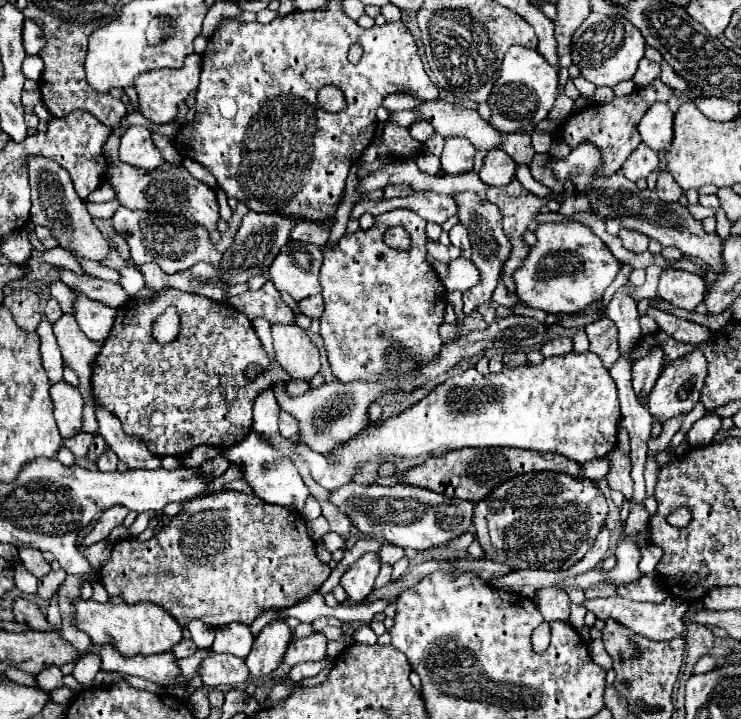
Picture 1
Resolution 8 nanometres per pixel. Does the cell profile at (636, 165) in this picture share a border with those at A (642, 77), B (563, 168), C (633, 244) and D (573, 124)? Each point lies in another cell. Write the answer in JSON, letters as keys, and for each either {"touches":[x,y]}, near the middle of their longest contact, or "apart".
{"A":"apart","B":{"touches":[626,176]},"C":"apart","D":{"touches":[629,156]}}

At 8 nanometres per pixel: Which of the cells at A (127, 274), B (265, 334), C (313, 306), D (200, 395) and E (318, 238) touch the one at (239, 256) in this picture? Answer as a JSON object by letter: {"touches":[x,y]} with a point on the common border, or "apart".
{"A":{"touches":[142,277]},"B":"apart","C":"apart","D":{"touches":[193,294]},"E":{"touches":[290,230]}}

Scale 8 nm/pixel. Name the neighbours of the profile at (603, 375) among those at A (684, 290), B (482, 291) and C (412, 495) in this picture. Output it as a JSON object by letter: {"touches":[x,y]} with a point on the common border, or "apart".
{"A":"apart","B":"apart","C":{"touches":[341,486]}}

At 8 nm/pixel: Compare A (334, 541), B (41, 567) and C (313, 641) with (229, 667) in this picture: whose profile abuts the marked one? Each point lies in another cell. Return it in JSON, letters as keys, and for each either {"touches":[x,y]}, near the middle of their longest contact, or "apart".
{"A":"apart","B":"apart","C":"apart"}

